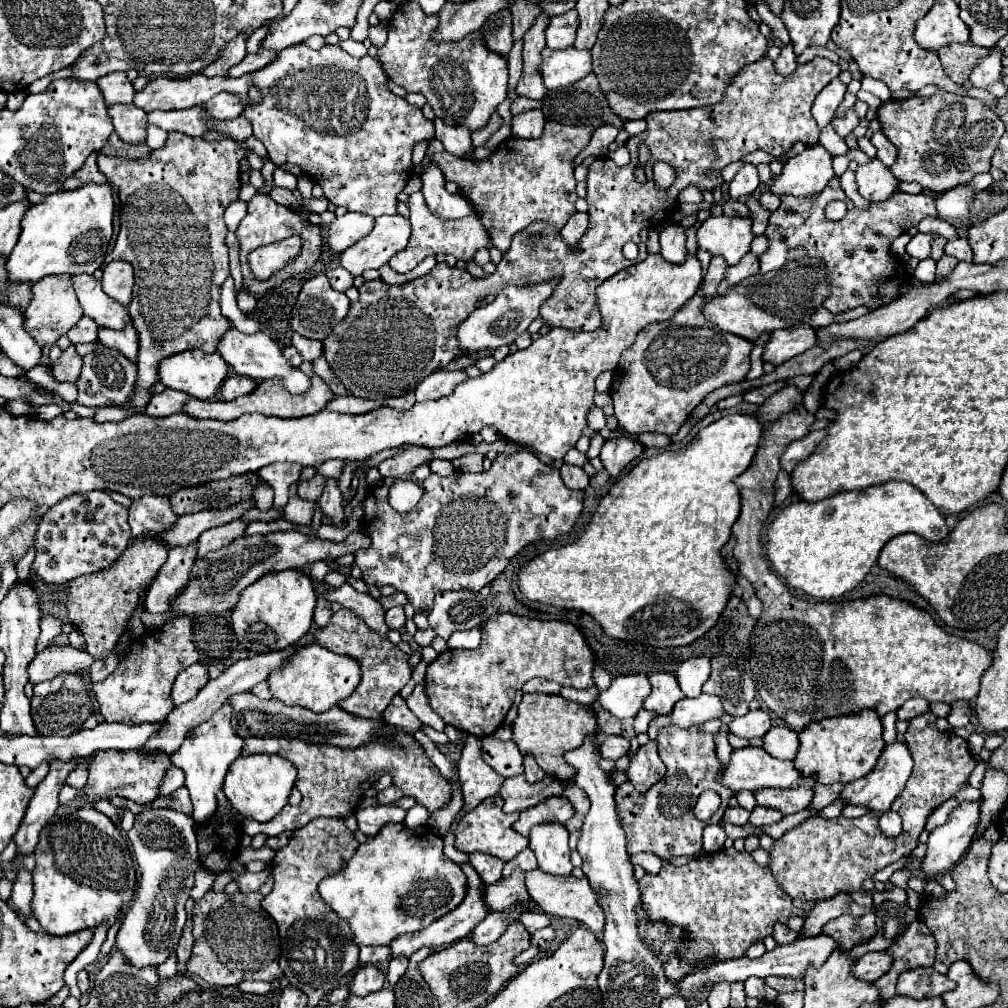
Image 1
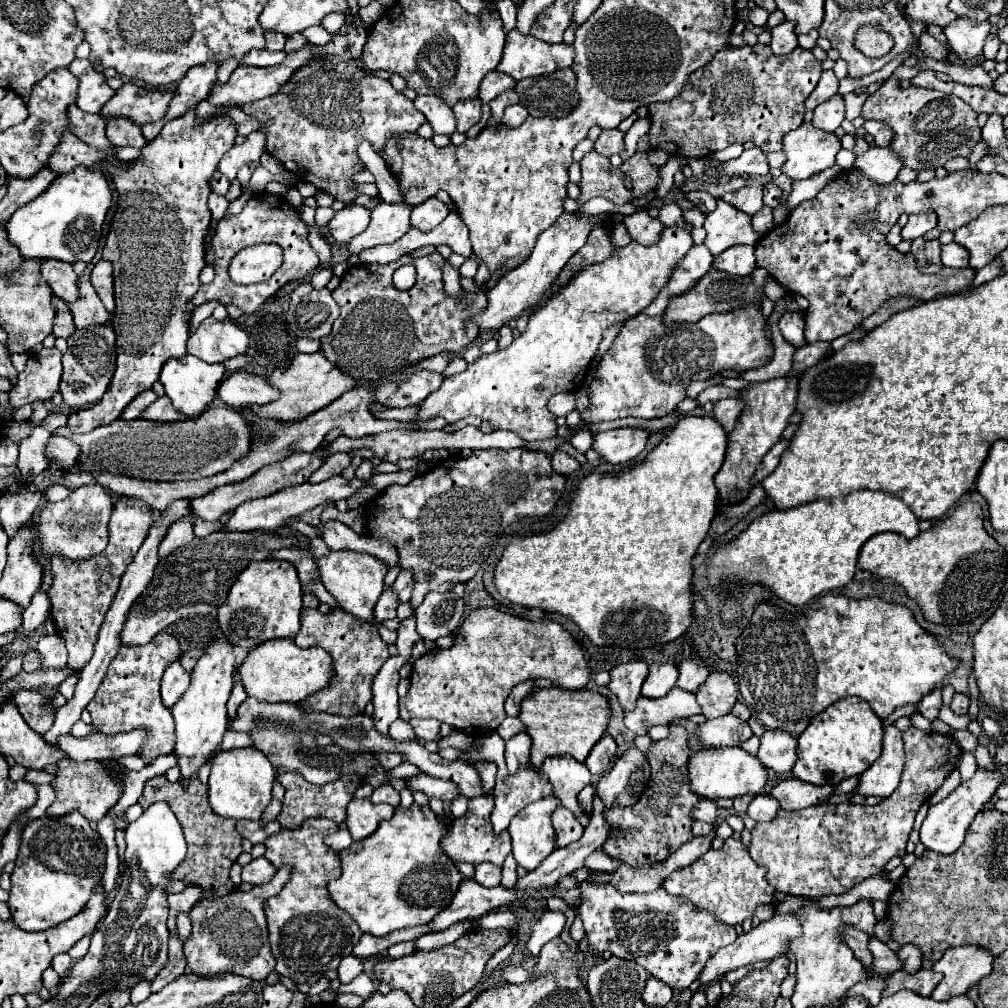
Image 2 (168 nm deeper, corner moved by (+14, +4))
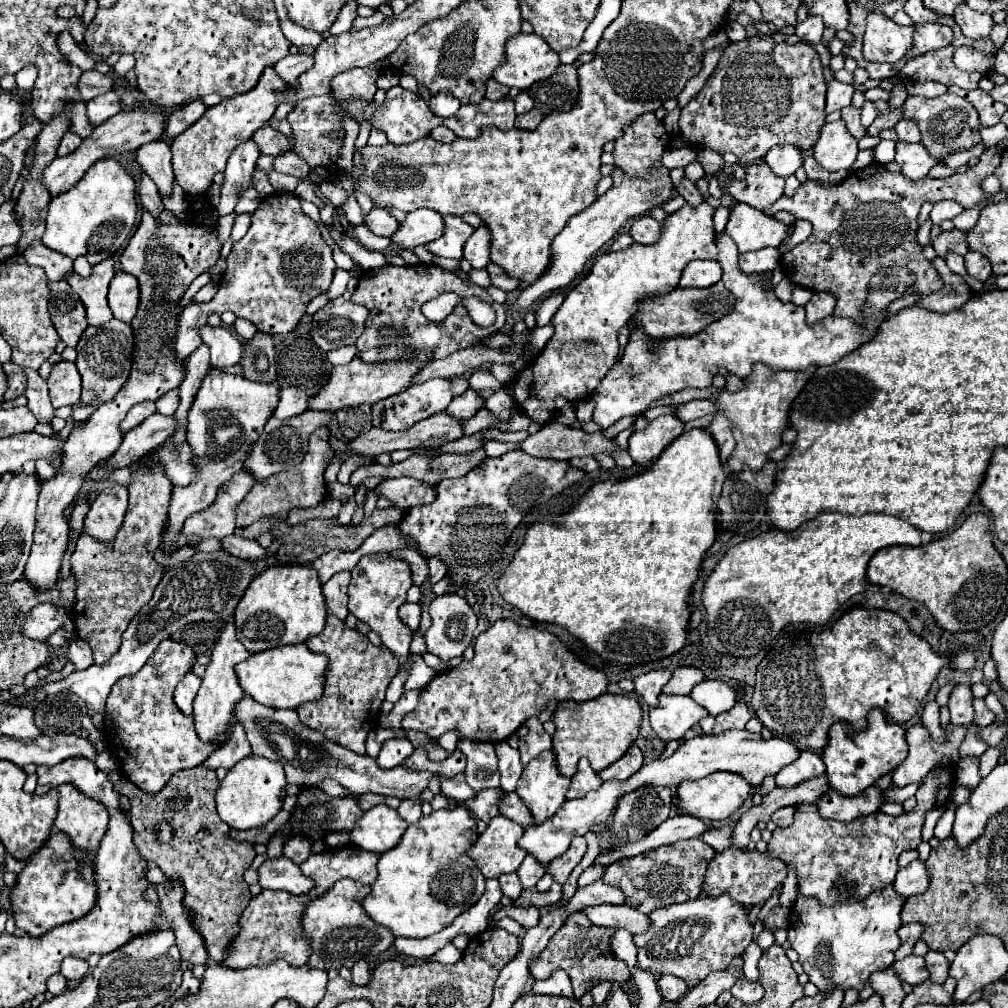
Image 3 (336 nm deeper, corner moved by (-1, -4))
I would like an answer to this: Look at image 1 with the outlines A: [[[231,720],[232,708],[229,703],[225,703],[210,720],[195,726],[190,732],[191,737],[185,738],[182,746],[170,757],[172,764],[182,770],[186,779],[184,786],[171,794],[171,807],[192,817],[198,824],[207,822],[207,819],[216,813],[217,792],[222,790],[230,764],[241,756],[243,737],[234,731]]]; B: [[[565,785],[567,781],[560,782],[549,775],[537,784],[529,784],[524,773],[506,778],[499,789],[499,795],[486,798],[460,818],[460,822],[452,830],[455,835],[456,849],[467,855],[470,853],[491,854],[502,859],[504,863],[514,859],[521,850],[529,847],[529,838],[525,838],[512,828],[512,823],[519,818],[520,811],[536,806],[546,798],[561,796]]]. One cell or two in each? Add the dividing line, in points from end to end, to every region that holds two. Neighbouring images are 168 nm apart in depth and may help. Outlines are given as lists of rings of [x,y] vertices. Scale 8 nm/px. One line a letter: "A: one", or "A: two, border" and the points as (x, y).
A: two, border (184, 785), (192, 805), (192, 816)
B: two, border (499, 794), (502, 800), (502, 808), (506, 812), (519, 811)

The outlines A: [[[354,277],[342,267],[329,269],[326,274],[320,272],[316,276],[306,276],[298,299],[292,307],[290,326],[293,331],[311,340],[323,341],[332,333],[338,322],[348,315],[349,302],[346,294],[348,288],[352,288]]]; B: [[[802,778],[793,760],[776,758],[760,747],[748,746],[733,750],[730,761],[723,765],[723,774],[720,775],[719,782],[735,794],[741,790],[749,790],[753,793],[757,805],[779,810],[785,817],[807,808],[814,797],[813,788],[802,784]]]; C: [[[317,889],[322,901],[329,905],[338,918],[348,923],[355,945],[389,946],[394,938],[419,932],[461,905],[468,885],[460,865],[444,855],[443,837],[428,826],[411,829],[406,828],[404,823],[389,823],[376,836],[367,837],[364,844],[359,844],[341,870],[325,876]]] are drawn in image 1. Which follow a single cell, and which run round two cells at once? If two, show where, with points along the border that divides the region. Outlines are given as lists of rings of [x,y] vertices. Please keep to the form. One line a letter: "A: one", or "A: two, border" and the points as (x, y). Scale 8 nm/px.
A: two, border (326, 274), (325, 276), (331, 287), (343, 293)
B: two, border (800, 783), (787, 788), (760, 788), (753, 793)
C: one

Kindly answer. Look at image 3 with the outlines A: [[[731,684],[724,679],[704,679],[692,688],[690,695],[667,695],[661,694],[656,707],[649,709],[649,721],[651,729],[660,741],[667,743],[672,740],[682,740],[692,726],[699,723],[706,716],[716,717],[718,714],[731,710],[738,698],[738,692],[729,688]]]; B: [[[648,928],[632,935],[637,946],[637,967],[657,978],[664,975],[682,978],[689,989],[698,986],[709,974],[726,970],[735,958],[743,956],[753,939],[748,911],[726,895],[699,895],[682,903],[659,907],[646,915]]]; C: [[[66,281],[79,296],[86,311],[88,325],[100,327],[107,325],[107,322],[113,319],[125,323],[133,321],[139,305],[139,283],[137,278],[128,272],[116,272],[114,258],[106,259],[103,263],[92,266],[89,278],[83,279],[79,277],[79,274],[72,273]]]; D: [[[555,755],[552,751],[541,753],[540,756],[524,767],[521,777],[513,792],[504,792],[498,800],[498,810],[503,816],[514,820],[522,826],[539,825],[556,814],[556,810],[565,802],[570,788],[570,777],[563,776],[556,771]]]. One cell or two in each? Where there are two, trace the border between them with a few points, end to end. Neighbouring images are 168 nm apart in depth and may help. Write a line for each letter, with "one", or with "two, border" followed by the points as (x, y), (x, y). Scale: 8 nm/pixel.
A: two, border (690, 695), (700, 705), (710, 714)
B: one
C: two, border (116, 272), (110, 279), (106, 295), (108, 307), (114, 318)
D: two, border (515, 791), (530, 814), (532, 824)

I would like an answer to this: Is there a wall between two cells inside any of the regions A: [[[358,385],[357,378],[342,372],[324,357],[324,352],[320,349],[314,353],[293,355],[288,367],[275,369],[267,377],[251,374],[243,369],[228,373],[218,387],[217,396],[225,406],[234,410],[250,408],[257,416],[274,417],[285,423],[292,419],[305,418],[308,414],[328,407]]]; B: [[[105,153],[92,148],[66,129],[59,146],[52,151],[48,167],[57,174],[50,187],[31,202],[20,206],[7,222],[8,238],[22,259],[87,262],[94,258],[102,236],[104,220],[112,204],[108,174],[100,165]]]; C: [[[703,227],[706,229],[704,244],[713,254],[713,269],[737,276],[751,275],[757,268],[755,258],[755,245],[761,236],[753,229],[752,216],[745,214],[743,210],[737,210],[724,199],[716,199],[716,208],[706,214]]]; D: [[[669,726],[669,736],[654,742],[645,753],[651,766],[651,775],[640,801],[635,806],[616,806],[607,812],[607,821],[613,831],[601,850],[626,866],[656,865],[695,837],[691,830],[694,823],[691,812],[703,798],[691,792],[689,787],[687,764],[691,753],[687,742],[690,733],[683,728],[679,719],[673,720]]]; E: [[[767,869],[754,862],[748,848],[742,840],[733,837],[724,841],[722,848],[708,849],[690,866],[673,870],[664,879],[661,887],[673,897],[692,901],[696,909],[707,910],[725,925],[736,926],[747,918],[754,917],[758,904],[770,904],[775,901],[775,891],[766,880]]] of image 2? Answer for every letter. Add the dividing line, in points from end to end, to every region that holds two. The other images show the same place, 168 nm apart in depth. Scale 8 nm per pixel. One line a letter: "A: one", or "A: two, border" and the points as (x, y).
A: two, border (267, 377), (278, 390), (278, 397), (263, 405), (254, 404), (250, 408)
B: two, border (99, 164), (94, 164), (91, 167), (83, 164), (75, 165), (68, 171), (57, 175)
C: two, border (754, 245), (752, 243), (736, 244), (727, 247), (714, 256)
D: one
E: one

